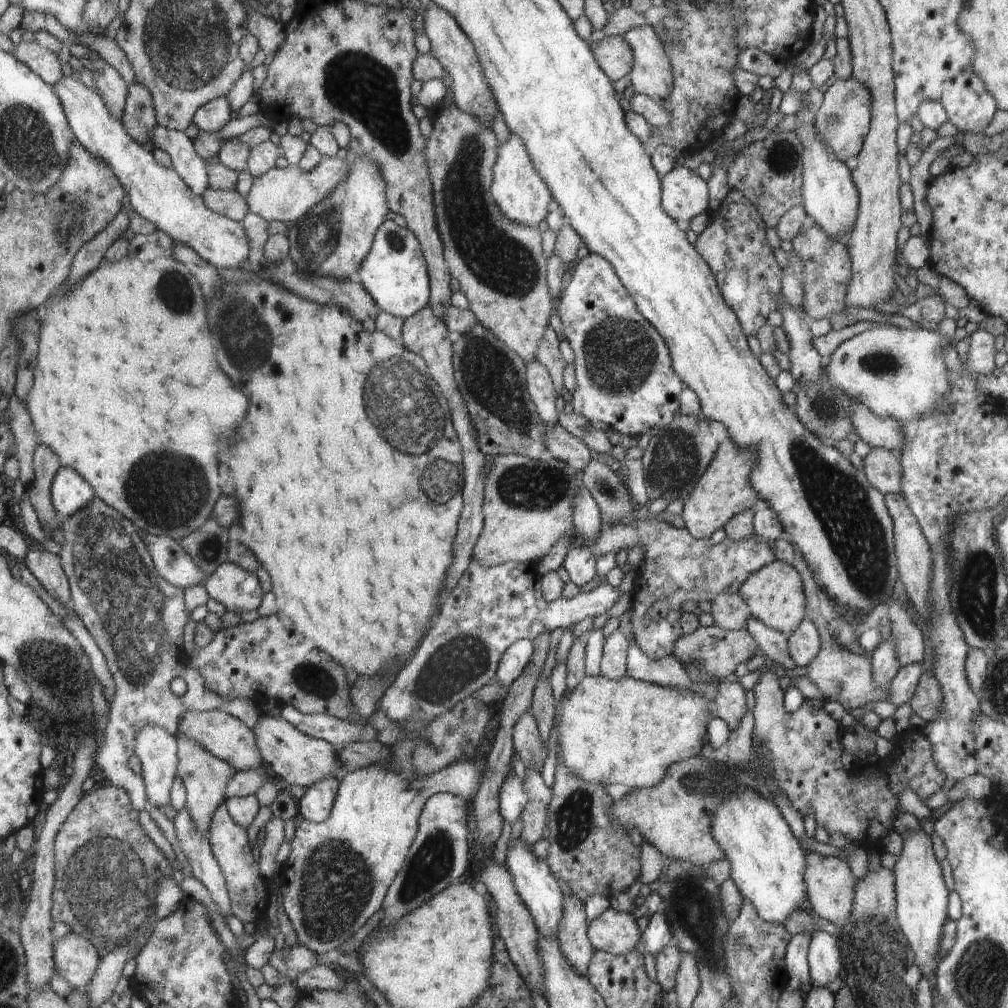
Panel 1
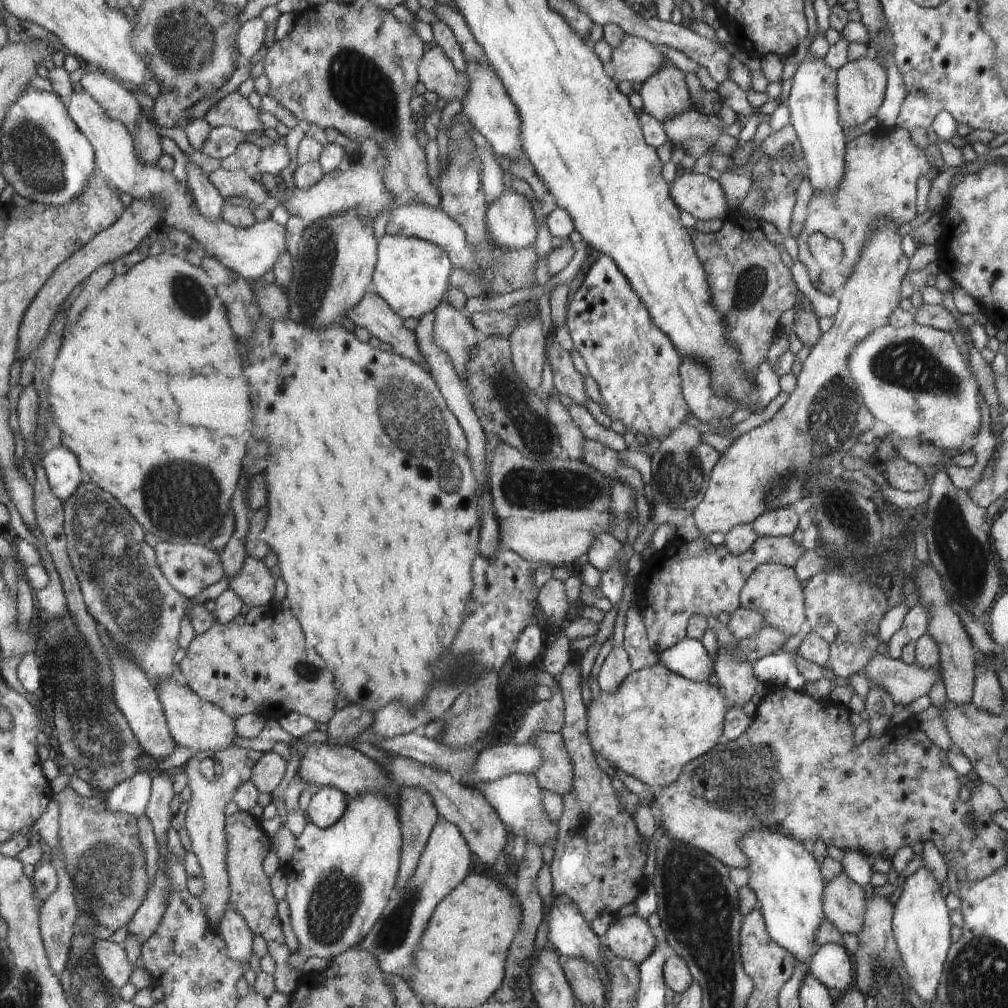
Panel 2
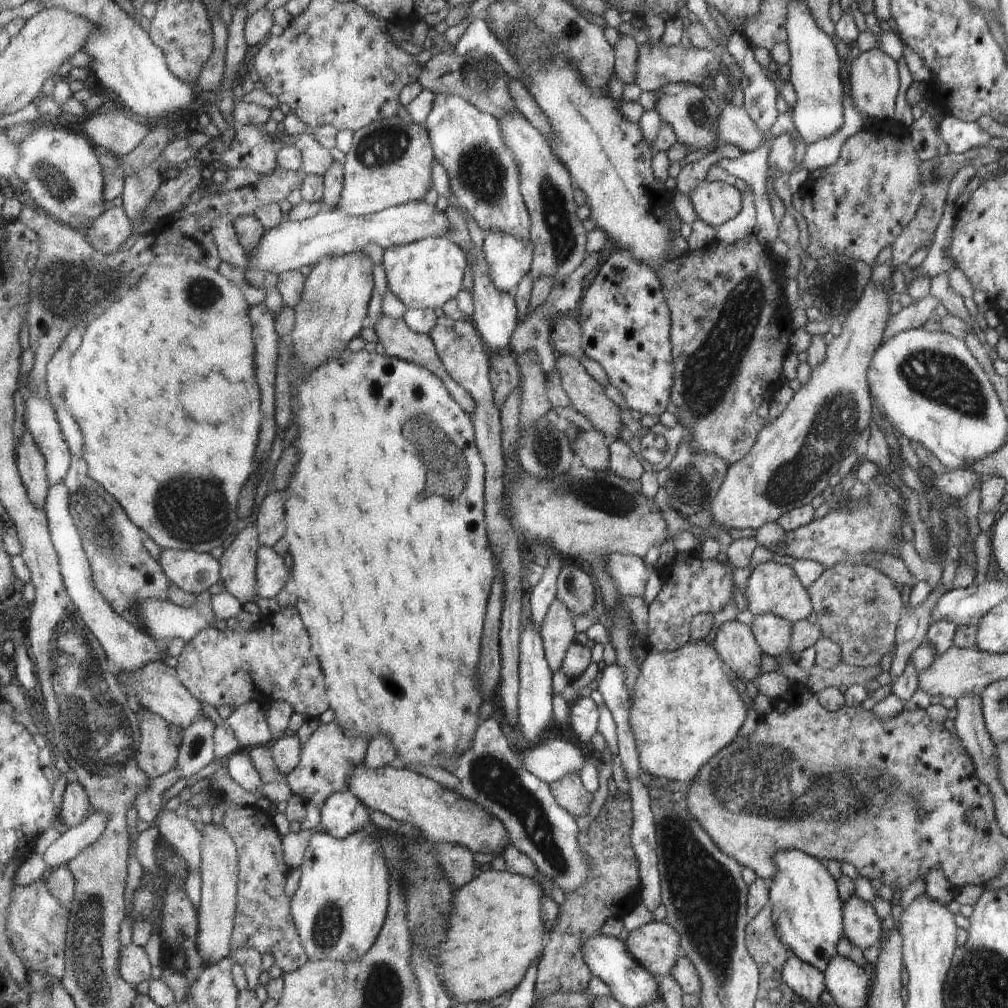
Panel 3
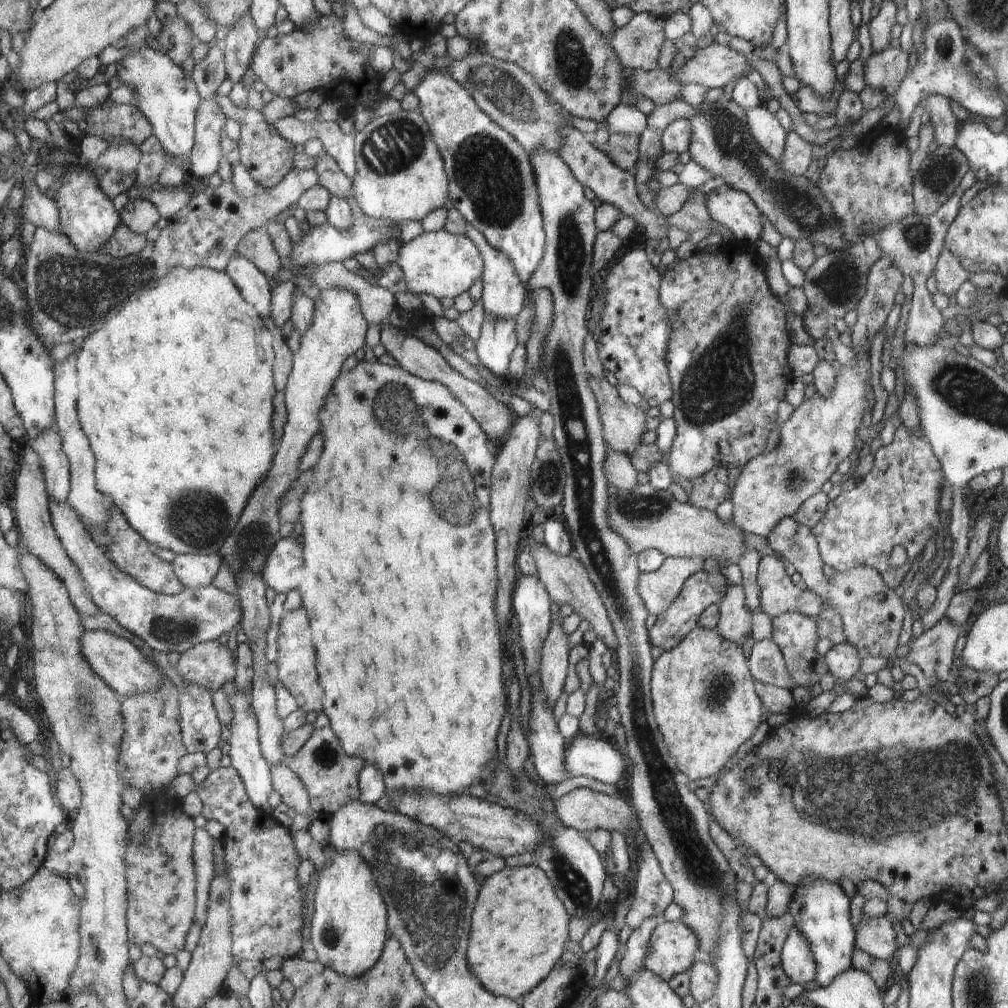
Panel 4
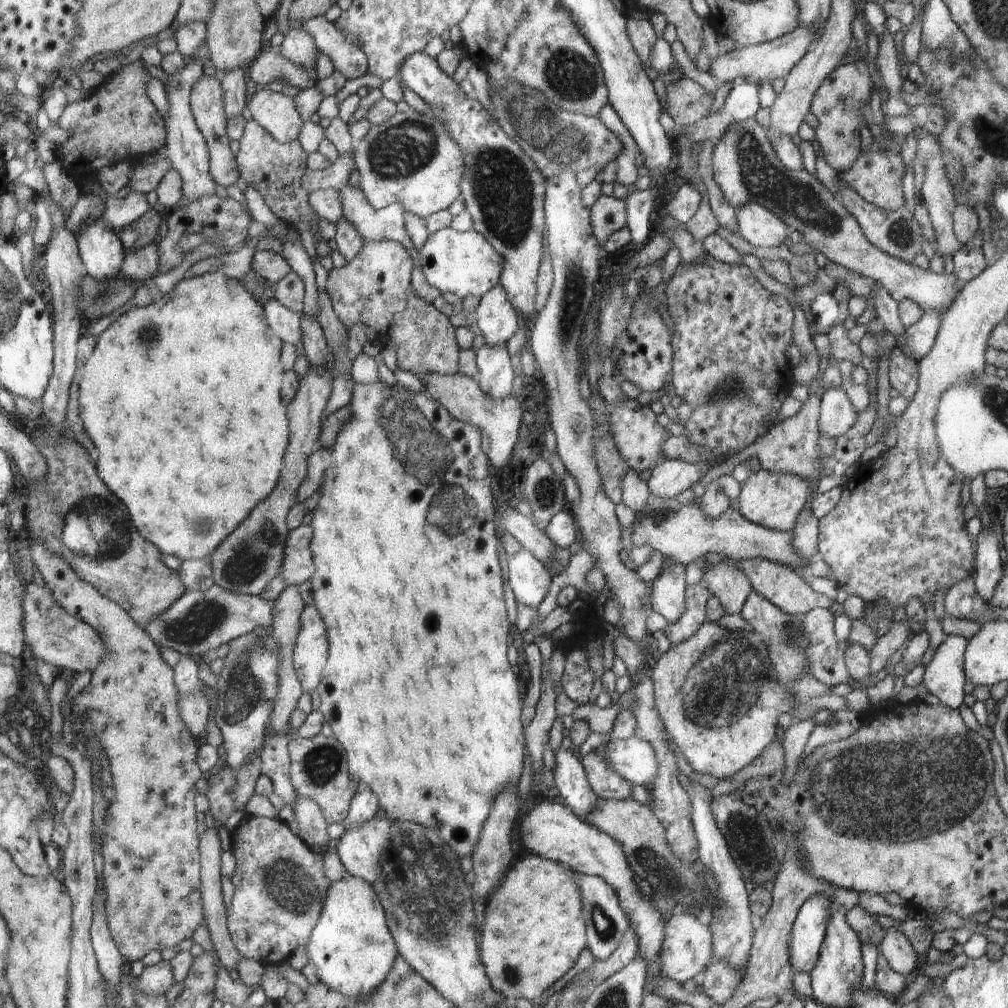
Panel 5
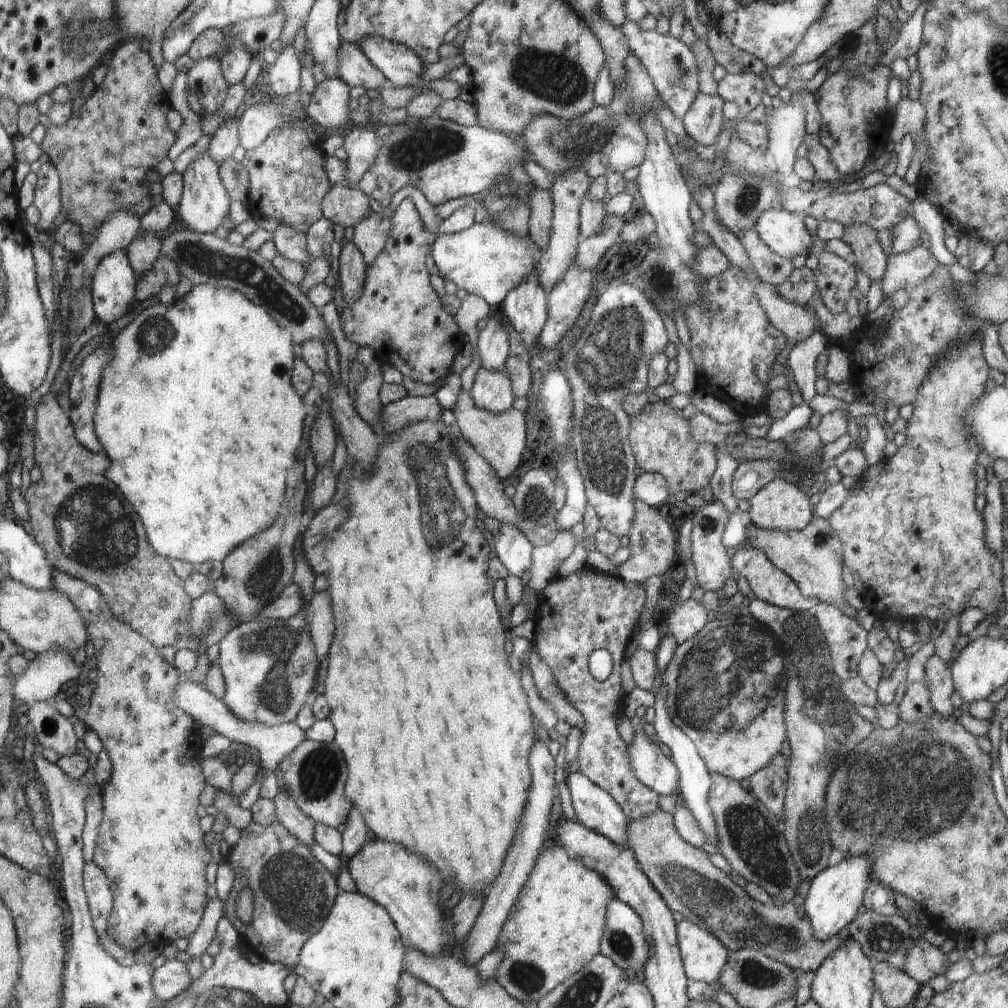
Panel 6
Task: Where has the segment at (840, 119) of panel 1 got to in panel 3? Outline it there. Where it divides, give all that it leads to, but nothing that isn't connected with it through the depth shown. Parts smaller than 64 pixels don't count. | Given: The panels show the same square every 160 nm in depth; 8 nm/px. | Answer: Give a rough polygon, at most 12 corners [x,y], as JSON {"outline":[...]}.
{"outline":[[880,49],[848,62],[854,108],[894,116],[898,65]]}

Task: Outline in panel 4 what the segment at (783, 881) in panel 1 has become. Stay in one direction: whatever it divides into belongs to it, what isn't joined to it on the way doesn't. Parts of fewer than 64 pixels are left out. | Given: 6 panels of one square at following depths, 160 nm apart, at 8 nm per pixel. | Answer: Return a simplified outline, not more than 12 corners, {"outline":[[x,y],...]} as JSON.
{"outline":[[837,882],[794,887],[786,916],[820,987],[852,967],[852,901]]}

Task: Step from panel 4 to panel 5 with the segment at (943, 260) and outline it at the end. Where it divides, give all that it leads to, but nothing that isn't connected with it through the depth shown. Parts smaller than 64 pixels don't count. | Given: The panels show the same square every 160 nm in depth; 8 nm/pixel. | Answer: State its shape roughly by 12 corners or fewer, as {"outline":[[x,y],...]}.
{"outline":[[914,129],[923,159],[921,200],[930,214],[938,255],[961,248],[952,228],[953,188],[937,138]]}

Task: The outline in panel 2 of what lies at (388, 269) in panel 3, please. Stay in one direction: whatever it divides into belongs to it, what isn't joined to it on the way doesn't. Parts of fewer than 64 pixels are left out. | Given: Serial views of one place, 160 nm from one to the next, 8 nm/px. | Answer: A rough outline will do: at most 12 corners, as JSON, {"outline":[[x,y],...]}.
{"outline":[[386,233],[371,284],[403,319],[447,295],[452,260]]}

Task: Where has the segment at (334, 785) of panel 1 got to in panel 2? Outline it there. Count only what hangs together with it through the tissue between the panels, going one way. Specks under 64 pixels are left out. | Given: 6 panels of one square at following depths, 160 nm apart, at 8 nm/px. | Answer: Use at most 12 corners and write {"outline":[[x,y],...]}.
{"outline":[[341,790],[312,792],[306,817],[322,829],[335,825],[350,800]]}

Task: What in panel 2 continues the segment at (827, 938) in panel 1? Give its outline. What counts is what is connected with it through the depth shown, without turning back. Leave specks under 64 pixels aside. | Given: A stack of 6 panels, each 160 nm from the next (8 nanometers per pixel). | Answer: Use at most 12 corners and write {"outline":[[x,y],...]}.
{"outline":[[838,943],[816,950],[809,972],[828,988],[849,991],[856,972]]}

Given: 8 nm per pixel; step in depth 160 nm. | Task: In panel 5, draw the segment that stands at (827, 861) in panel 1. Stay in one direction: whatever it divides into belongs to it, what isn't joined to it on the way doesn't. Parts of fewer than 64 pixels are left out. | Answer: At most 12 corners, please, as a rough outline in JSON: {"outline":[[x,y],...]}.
{"outline":[[886,930],[879,955],[910,978],[921,963],[908,938]]}

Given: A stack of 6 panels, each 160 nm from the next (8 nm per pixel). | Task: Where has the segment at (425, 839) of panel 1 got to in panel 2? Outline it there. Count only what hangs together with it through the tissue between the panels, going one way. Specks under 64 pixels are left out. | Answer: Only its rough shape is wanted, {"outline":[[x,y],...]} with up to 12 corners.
{"outline":[[439,816],[412,876],[354,949],[408,984],[430,914],[472,856]]}

